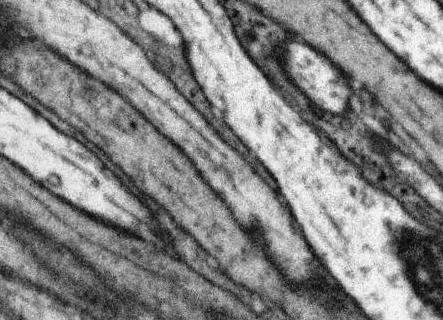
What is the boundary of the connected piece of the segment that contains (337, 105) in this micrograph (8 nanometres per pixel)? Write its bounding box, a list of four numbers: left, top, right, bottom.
[282,42,352,116]

